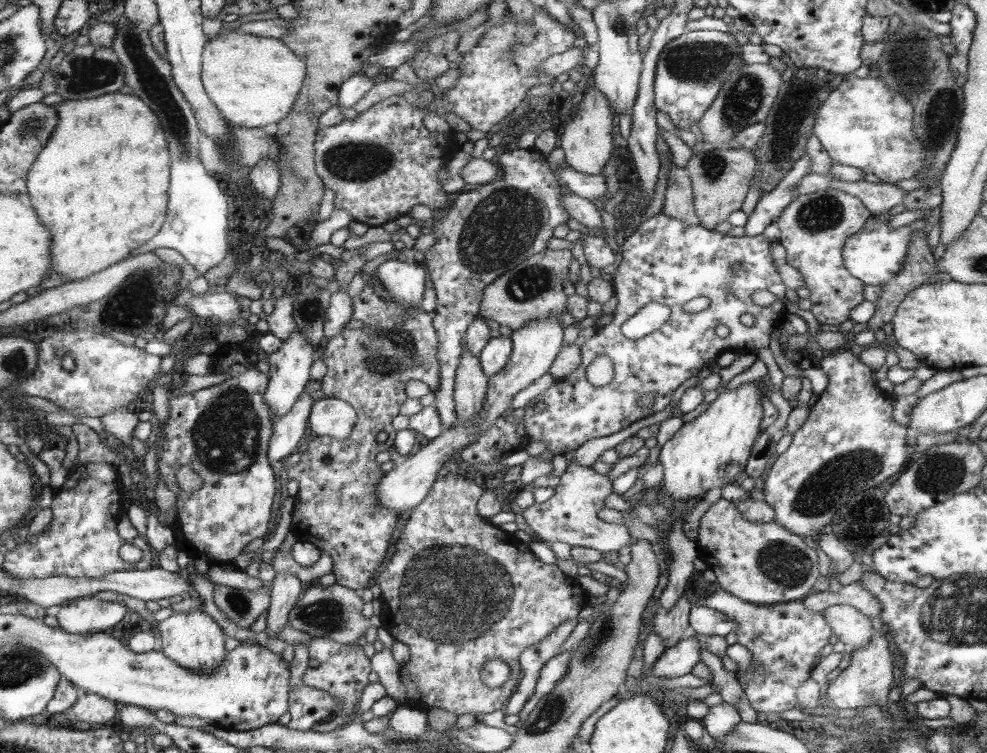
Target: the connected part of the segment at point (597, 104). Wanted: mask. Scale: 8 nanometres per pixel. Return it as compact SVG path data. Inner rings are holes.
M594 85L588 87L584 97L579 102L575 102L570 122L564 126L564 130L559 135L559 147L565 152L566 163L576 171L594 176L602 174L614 150L612 130L614 130L614 114L610 110L608 100Z

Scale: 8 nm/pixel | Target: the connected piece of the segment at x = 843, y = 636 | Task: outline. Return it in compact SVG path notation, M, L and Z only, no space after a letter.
M836 605L824 611L826 621L848 650L866 648L877 631L872 627L872 621L857 608L848 605Z

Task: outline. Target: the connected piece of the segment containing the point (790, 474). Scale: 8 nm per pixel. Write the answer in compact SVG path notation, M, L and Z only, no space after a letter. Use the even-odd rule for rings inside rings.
M840 349L825 352L820 368L828 376L828 385L814 407L808 420L793 434L788 450L778 455L770 466L764 488L764 501L776 514L775 521L796 536L812 536L815 539L828 529L836 512L844 507L852 496L873 488L896 474L906 462L906 428L892 419L892 401L888 393L872 380L875 371L858 354Z

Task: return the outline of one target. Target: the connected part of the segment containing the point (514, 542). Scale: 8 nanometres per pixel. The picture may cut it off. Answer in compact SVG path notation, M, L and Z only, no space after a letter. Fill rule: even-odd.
M446 474L437 478L437 483L433 485L432 491L426 496L426 499L417 508L410 510L410 517L404 523L404 527L400 529L400 537L396 540L396 554L392 556L390 562L386 562L386 567L377 575L374 582L380 586L381 611L379 616L383 626L390 634L408 646L410 659L400 667L400 682L406 688L405 702L403 705L415 707L416 709L425 711L426 713L434 708L445 710L454 715L462 716L464 714L488 714L494 710L502 709L504 702L510 699L510 695L516 690L516 684L523 676L521 664L518 662L520 655L526 648L542 642L548 634L552 634L560 624L564 624L566 620L574 620L582 608L589 605L587 602L588 593L582 589L580 583L574 577L569 577L560 568L554 564L544 564L540 562L531 552L529 546L520 541L514 533L506 533L499 526L493 525L489 520L484 519L478 514L477 503L482 496L482 488L478 486L478 479L475 482L468 482L466 478L458 476L458 474ZM490 659L504 659L506 664L510 666L510 678L498 686L498 688L488 688L484 686L484 682L480 680L480 669L484 663Z

